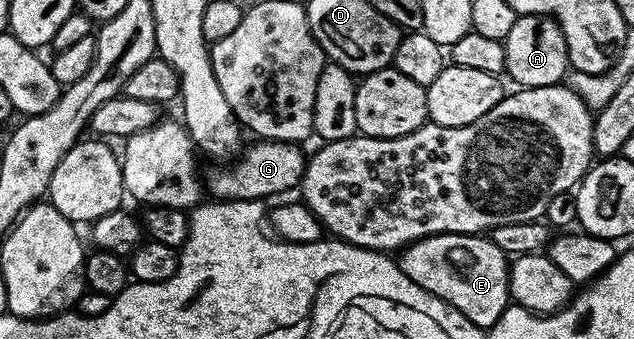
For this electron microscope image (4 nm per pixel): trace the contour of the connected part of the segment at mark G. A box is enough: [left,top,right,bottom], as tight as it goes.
[209,140,307,200]

